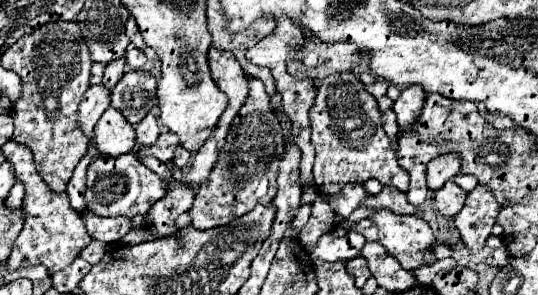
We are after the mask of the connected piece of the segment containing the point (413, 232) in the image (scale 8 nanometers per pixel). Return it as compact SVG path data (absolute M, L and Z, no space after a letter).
M388 209L372 213L372 223L378 227L380 243L384 249L398 259L398 263L412 271L422 265L434 263L428 255L430 245L434 245L434 233L430 225L416 215L396 215Z

